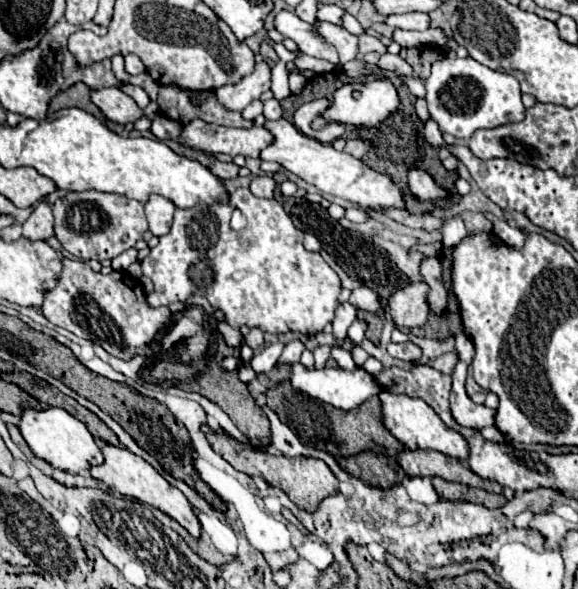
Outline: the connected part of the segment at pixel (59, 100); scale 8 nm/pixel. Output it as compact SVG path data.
M75 83L73 87L69 87L67 91L61 91L49 105L49 113L55 113L59 109L65 109L65 107L79 107L91 115L95 115L97 119L105 121L103 113L97 109L97 105L93 105L91 97L89 97L89 87L83 85L83 83Z

